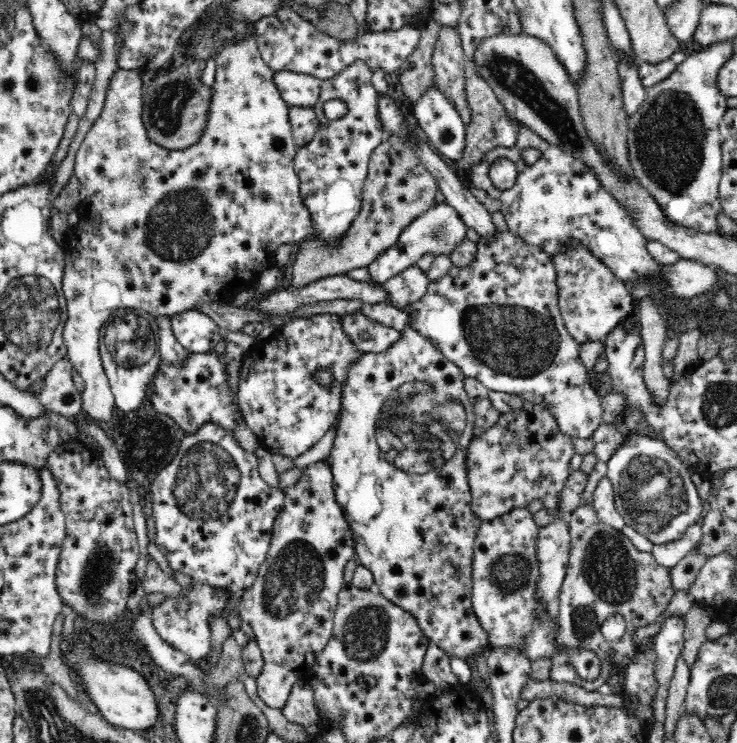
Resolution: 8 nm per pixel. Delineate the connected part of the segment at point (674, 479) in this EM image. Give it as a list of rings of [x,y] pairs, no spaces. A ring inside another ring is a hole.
[[[632,432],[626,435],[606,464],[606,477],[614,491],[615,507],[625,524],[653,544],[676,541],[689,526],[701,524],[706,508],[700,502],[683,460],[666,443],[641,432]]]

